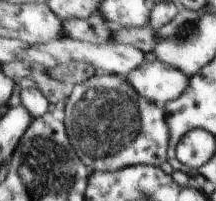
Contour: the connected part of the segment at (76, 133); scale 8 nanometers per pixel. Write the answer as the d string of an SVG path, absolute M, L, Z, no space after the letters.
M97 73L87 80L75 84L65 101L63 122L76 155L85 167L94 172L113 172L135 164L157 167L167 161L170 141L168 117L163 107L149 103L123 76L113 73Z

